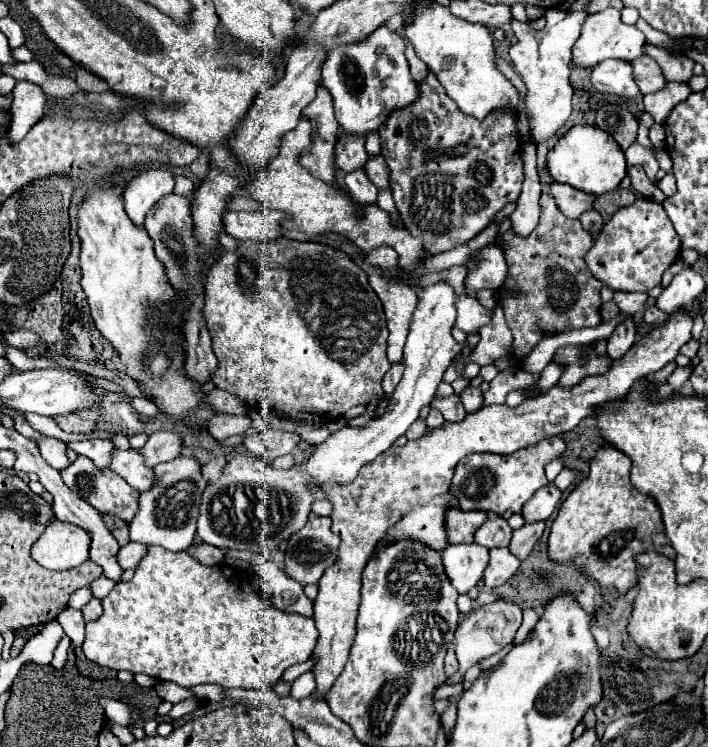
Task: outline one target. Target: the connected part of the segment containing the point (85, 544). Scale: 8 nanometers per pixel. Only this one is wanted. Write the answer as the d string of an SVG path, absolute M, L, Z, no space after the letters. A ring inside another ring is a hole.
M51 519L49 527L31 547L31 557L45 569L65 571L89 559L91 537L85 529Z

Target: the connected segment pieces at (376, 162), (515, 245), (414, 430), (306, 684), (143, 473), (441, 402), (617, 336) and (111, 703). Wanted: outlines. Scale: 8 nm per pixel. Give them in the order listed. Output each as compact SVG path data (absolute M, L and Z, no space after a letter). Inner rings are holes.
M381 155L379 157L369 157L369 161L365 165L365 171L367 171L367 177L371 179L371 183L375 183L375 187L379 191L389 187L389 167L387 167L387 163Z
M549 193L541 195L541 219L535 231L523 239L507 231L505 243L505 259L509 265L505 285L519 287L521 291L517 297L509 295L503 299L505 319L513 331L513 359L521 363L545 335L597 327L601 323L599 291L603 283L595 279L585 265L585 255L595 241L577 219L567 219L557 209Z
M418 418L414 424L406 432L406 437L408 440L415 440L420 438L427 430L426 421L424 419Z
M311 671L303 673L293 681L291 697L307 697L307 695L311 695L313 687L315 687L315 679L311 679Z
M115 449L111 469L119 473L127 483L131 483L139 493L149 491L155 483L155 471L143 463L143 457L139 453Z
M457 395L443 397L443 399L433 399L431 407L439 409L443 413L445 421L449 421L449 423L459 423L459 419L463 419L463 415L467 415L465 407L463 407L463 403Z
M629 317L625 323L617 325L617 329L613 331L613 335L607 341L607 357L611 357L611 361L621 359L631 345L635 343L635 323Z
M105 699L103 701L103 709L105 709L109 725L123 725L123 727L131 727L133 725L131 711L129 711L129 707L125 703L115 701L115 699Z

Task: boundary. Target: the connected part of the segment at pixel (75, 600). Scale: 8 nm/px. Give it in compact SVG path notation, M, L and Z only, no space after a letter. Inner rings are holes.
M81 587L79 591L75 591L75 593L71 595L71 599L69 599L69 607L73 607L73 609L81 609L85 603L89 603L91 597L93 597L93 595L91 595L89 587Z

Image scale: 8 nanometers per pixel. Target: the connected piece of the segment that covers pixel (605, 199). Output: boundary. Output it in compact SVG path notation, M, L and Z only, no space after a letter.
M615 189L611 193L605 193L605 195L599 195L593 203L593 209L599 211L603 217L609 217L613 213L613 209L621 209L621 207L627 207L631 205L633 201L637 199L637 195L629 189Z

